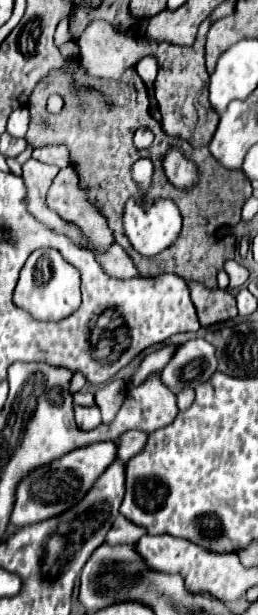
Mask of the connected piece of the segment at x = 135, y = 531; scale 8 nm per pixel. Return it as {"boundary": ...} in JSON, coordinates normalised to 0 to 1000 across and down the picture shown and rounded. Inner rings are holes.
{"boundary":[[[461,837],[430,857],[430,863],[407,873],[407,883],[523,883],[539,873],[554,873],[570,863],[554,857],[516,854],[500,844]]]}

